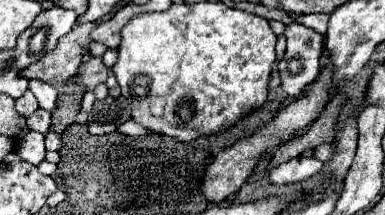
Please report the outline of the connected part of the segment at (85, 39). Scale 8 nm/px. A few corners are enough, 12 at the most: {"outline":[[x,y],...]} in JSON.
{"outline":[[99,23],[75,25],[57,47],[21,71],[57,85],[73,77]]}

